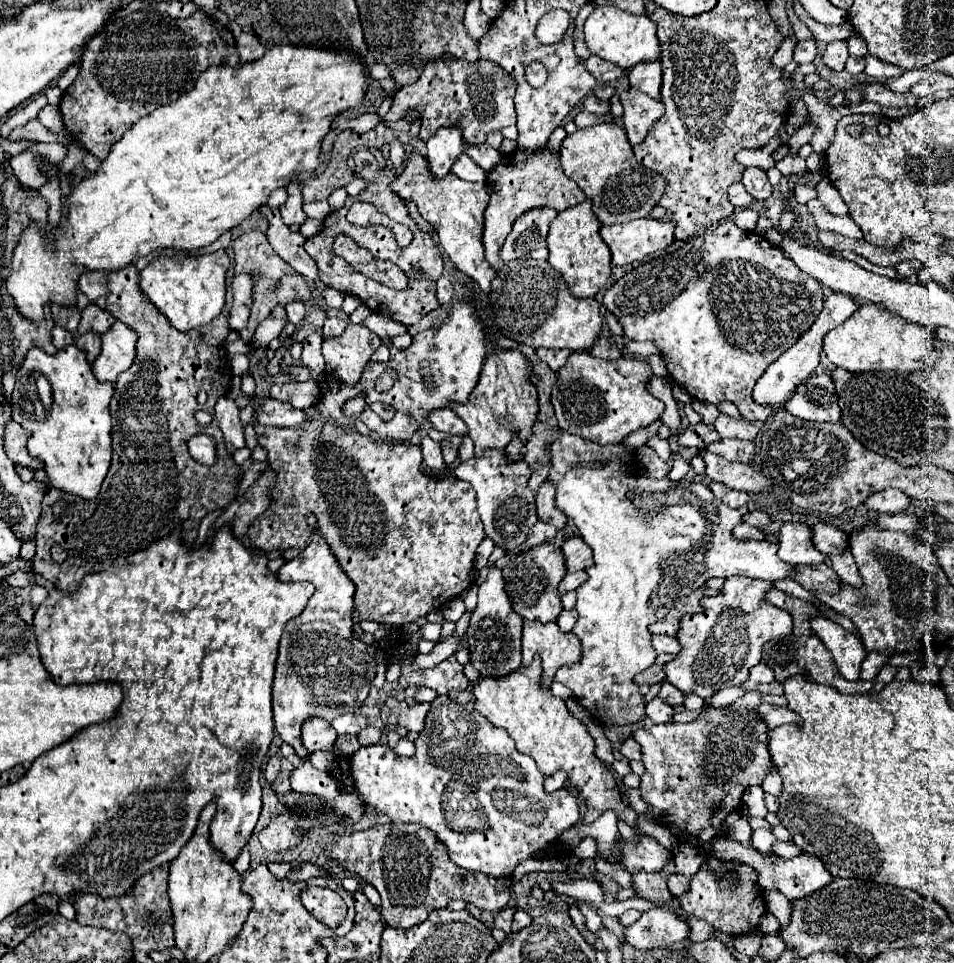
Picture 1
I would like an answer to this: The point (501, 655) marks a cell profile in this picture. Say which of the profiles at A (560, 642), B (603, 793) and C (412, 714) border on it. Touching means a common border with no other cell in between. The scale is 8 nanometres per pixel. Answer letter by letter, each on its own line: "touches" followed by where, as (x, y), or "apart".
A: touches (520, 642)
B: touches (500, 675)
C: apart

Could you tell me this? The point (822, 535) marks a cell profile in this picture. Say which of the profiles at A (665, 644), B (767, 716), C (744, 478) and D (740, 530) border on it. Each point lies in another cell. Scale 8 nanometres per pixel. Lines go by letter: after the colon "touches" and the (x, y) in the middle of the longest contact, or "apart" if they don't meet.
A: apart
B: apart
C: apart
D: apart

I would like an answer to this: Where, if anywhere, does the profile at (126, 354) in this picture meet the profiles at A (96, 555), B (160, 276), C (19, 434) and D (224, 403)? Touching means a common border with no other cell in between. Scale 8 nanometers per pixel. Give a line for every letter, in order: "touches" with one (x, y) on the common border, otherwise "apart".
A: touches (135, 344)
B: apart
C: apart
D: apart

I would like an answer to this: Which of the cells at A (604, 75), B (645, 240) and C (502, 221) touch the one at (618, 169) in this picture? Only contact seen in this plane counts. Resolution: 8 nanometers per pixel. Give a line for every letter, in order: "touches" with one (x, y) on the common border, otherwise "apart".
A: apart
B: touches (626, 222)
C: touches (569, 177)

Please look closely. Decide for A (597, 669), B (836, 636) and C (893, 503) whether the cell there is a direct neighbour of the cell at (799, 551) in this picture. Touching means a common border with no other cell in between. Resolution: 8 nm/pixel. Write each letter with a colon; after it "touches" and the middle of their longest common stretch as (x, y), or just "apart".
A: touches (782, 558)
B: apart
C: apart

